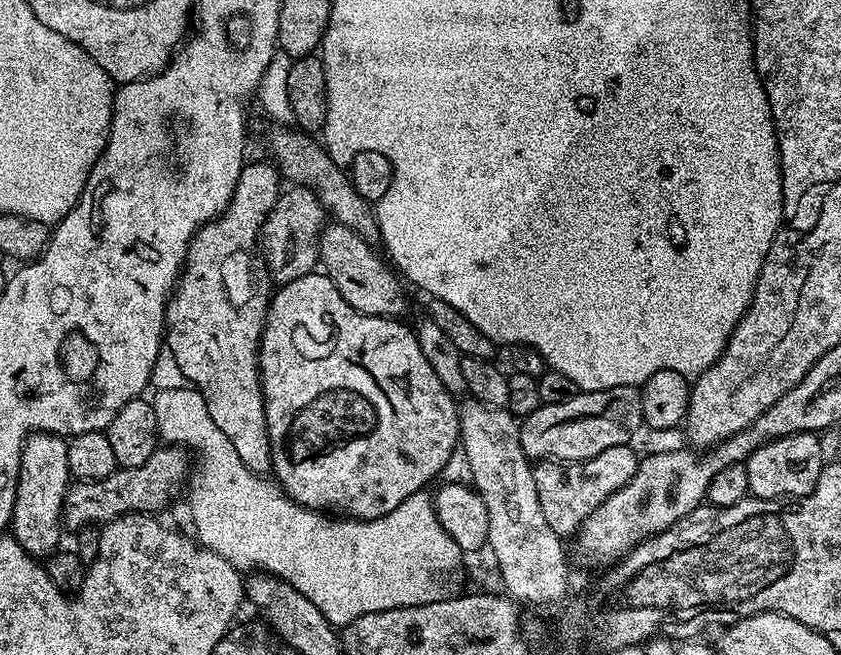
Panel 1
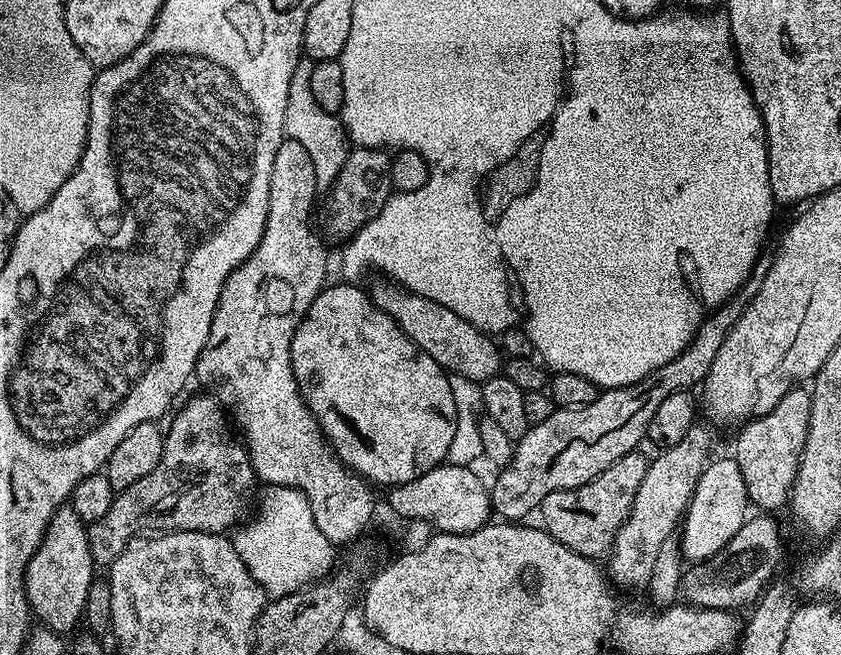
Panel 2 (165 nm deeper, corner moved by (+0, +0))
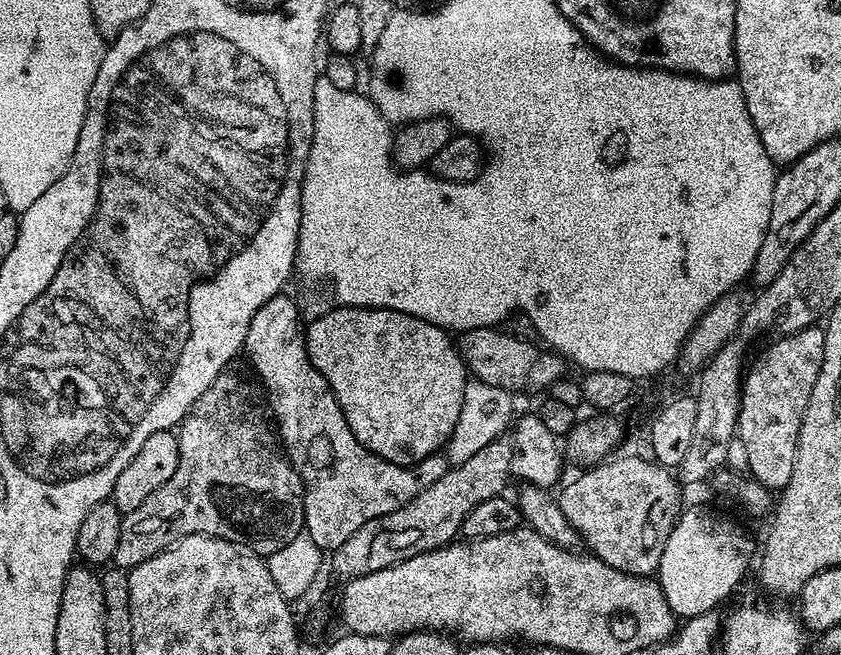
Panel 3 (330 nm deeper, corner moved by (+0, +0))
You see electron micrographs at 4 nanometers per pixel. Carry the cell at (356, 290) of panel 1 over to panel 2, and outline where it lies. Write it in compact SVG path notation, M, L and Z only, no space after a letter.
M380 278L380 281L370 288L370 295L375 304L383 312L390 314L390 318L394 318L396 325L423 352L430 354L430 358L434 358L434 362L438 362L438 366L445 372L477 382L501 375L502 352L497 341L489 333L466 322L466 318L458 318L458 314L454 314L454 310L446 310L446 306L442 306L430 298L422 298L418 294L409 292L401 284L388 278Z

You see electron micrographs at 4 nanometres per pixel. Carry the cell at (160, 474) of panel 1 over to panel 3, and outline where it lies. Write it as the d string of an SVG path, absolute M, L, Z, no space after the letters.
M221 374L194 402L178 425L178 470L166 486L158 486L138 510L127 513L120 521L118 550L112 564L117 568L137 568L146 558L164 552L182 538L202 534L217 536L239 544L249 552L267 558L273 556L286 542L294 542L304 527L304 484L284 455L278 433L270 423L266 396L259 383L251 384L240 376Z

